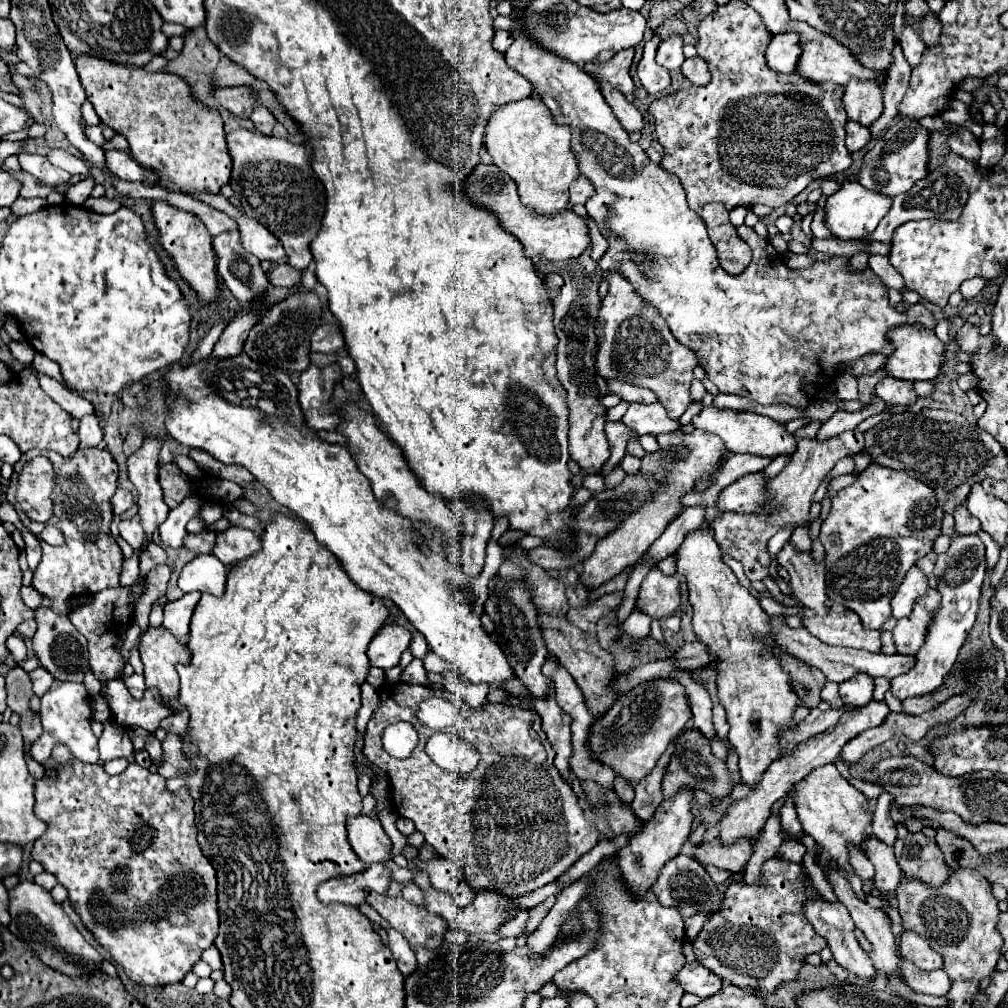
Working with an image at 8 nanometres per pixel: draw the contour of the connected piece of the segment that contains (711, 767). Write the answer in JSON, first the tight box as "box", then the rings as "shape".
{"box":[663,728,733,800],"shape":[[[687,728],[675,742],[675,752],[671,754],[671,760],[669,760],[669,766],[667,766],[667,772],[663,776],[663,794],[665,798],[673,796],[675,790],[683,784],[691,784],[693,788],[701,788],[705,792],[709,792],[713,796],[713,800],[721,800],[723,796],[727,796],[733,788],[731,780],[729,780],[729,770],[727,770],[727,764],[717,760],[713,754],[711,754],[711,748],[709,748],[709,740],[701,734],[699,728]]]}

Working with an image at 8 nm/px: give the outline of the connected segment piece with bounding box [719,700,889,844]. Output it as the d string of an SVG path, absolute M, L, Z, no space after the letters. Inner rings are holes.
M871 700L867 702L865 706L859 706L859 708L853 708L853 714L851 712L845 712L839 722L831 728L827 728L825 732L805 740L805 744L799 744L797 750L793 750L789 756L783 756L779 760L775 760L767 770L765 774L761 776L761 780L749 790L749 794L745 798L741 798L739 802L733 802L725 814L725 818L721 820L721 832L719 832L719 838L723 844L731 844L733 840L737 838L753 838L755 834L759 834L759 830L765 826L767 818L769 818L769 810L773 806L775 800L787 796L789 788L797 782L797 780L803 780L813 768L821 766L821 764L829 764L833 762L839 754L841 754L841 748L851 740L855 738L857 734L869 730L869 728L875 728L879 724L883 724L885 716L889 714L889 706L885 704L885 700Z

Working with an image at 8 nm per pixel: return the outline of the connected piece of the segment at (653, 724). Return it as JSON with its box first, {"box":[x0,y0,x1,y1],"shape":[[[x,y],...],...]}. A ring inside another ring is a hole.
{"box":[589,678,691,784],"shape":[[[657,678],[643,682],[625,692],[605,716],[595,720],[589,736],[589,746],[597,760],[609,764],[617,774],[631,784],[645,778],[659,756],[667,750],[671,738],[691,720],[685,688],[673,678]]]}

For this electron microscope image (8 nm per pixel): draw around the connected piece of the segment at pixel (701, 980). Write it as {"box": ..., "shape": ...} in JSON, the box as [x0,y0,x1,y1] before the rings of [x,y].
{"box":[677,960,723,998],"shape":[[[697,960],[681,968],[681,972],[677,974],[677,982],[685,986],[685,992],[695,994],[699,998],[709,998],[723,988],[723,980],[709,972],[705,966],[697,964]]]}

